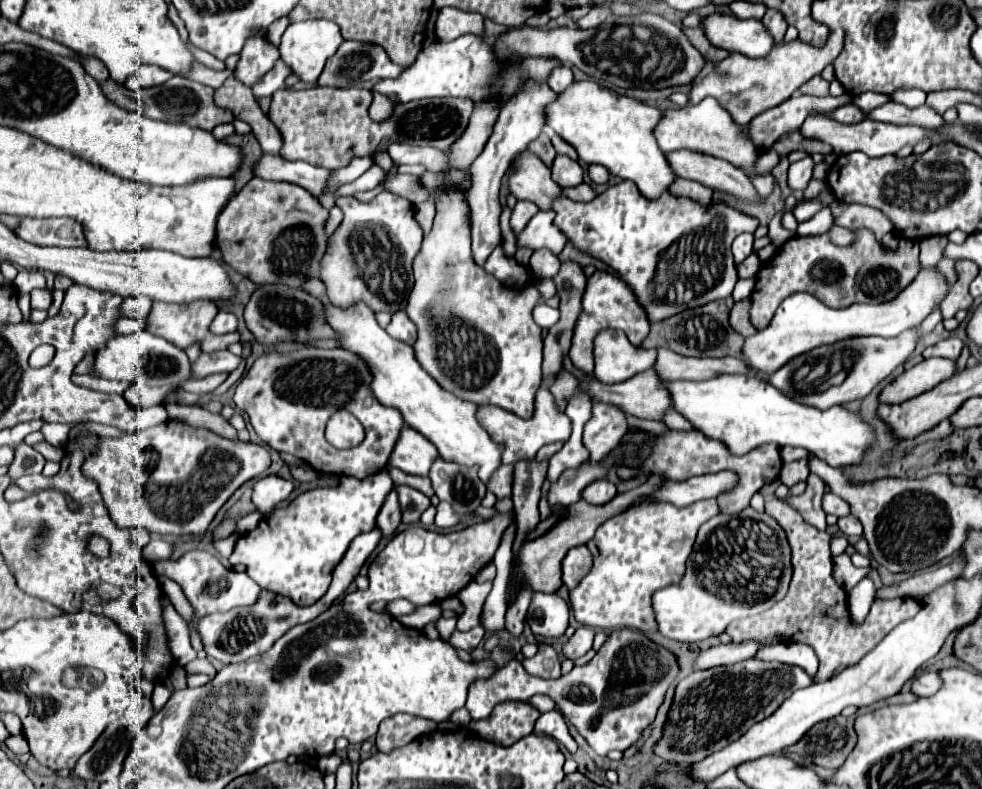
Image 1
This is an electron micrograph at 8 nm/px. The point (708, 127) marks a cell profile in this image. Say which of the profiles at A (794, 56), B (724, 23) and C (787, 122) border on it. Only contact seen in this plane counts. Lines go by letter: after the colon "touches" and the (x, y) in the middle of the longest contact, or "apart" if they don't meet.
A: touches (722, 108)
B: apart
C: touches (752, 139)

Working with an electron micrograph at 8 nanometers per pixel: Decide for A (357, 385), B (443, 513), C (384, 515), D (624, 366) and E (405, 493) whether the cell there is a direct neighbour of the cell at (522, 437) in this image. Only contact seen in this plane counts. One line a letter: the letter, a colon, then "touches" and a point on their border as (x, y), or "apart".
A: apart
B: apart
C: apart
D: apart
E: apart

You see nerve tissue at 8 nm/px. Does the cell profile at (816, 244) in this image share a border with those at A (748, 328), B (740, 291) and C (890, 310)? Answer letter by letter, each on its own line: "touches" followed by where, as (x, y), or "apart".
A: touches (750, 315)
B: touches (753, 287)
C: touches (840, 307)

